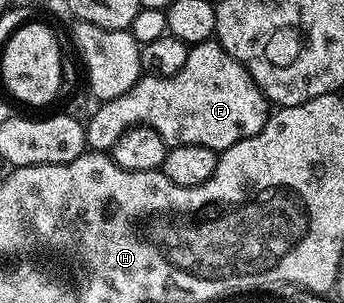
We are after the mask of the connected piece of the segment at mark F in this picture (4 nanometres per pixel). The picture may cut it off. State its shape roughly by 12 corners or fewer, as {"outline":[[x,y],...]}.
{"outline":[[216,40],[176,76],[147,74],[101,103],[86,145],[110,152],[134,126],[167,147],[216,151],[271,111]]}

